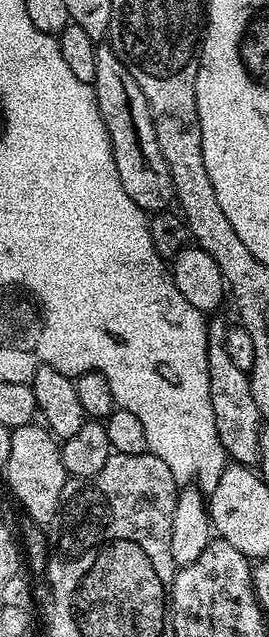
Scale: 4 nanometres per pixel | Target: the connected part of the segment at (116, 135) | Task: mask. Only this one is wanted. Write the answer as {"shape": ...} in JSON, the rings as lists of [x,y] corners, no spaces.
{"shape":[[[98,47],[92,86],[99,114],[107,126],[115,170],[119,170],[119,182],[123,190],[127,190],[127,198],[131,198],[131,202],[135,202],[135,206],[147,214],[157,214],[168,209],[175,200],[173,183],[167,158],[163,158],[163,150],[159,150],[159,138],[155,138],[149,103],[147,98],[143,98],[143,90],[139,90],[139,82],[131,78],[127,66],[123,66],[112,47]]]}

